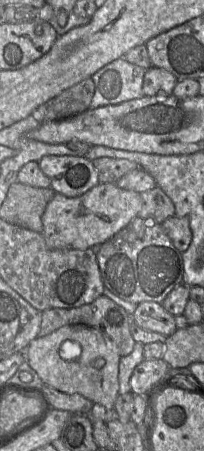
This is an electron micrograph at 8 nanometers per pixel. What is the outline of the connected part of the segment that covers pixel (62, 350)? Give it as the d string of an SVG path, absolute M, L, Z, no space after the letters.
M83 324L63 326L46 336L38 336L26 348L27 363L44 384L61 392L77 393L94 403L114 409L119 394L121 355L112 339L100 330Z

